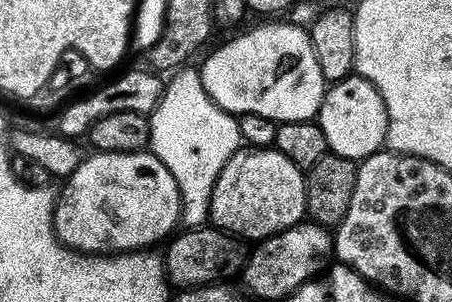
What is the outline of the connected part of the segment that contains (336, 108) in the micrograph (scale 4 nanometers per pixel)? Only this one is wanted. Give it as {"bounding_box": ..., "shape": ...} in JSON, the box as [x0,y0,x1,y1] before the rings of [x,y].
{"bounding_box":[316,75,388,163],"shape":[[[351,75],[333,82],[322,98],[316,120],[324,131],[327,150],[355,163],[379,152],[386,145],[388,111],[384,107],[384,99],[380,91],[376,91],[376,87],[363,77]]]}

